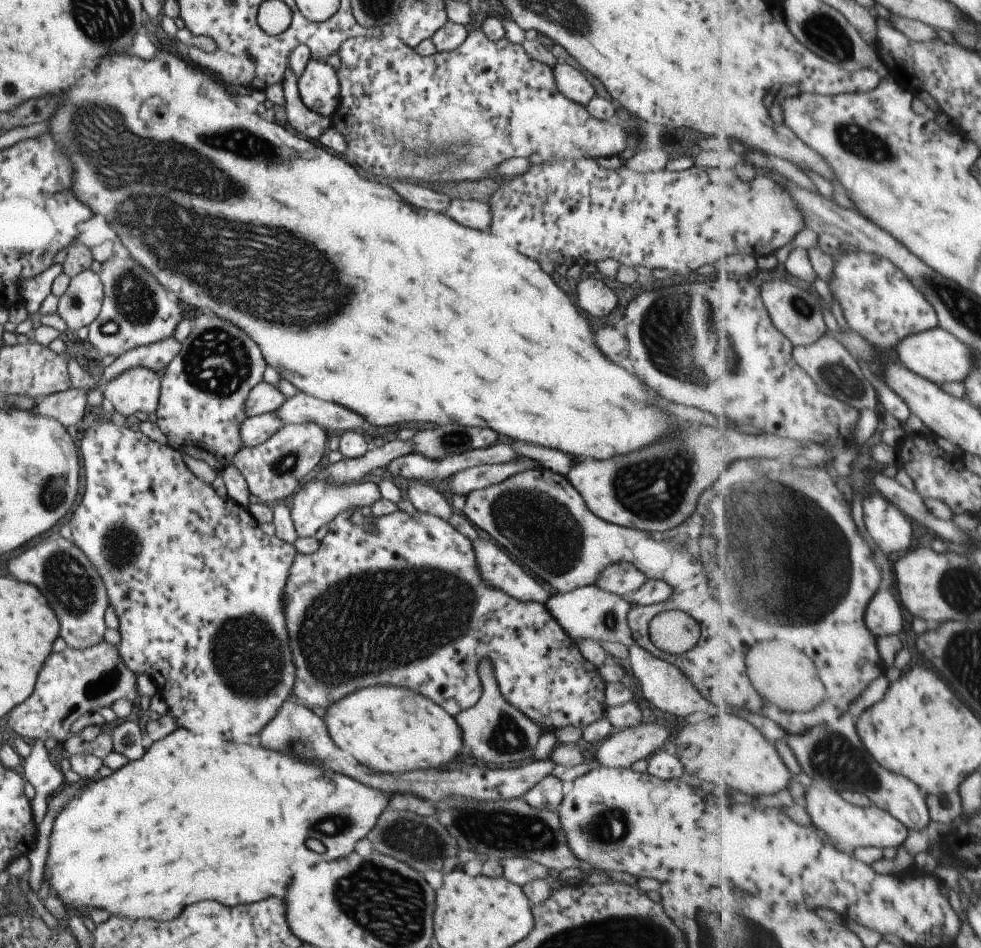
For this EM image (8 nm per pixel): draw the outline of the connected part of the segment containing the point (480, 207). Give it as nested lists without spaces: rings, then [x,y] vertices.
[[[451,200],[451,208],[447,208],[447,216],[475,230],[489,230],[489,222],[492,218],[489,206],[485,202],[475,202],[475,200]]]

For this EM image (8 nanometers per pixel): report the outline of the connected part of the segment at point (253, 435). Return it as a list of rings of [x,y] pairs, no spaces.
[[[273,411],[247,418],[240,426],[242,440],[240,447],[261,444],[283,425],[285,425],[284,422],[278,419]]]

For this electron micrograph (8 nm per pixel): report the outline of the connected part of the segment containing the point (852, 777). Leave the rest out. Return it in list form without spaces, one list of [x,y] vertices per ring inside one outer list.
[[[848,711],[823,724],[817,724],[815,728],[805,731],[803,734],[787,733],[787,745],[793,750],[801,770],[812,780],[814,786],[825,789],[841,791],[859,791],[866,794],[873,804],[890,812],[897,820],[900,820],[907,828],[913,830],[925,830],[931,814],[928,808],[927,795],[923,796],[919,786],[911,782],[909,778],[901,774],[891,774],[889,770],[881,768],[877,760],[869,756],[861,744],[861,738],[857,734],[855,718]]]

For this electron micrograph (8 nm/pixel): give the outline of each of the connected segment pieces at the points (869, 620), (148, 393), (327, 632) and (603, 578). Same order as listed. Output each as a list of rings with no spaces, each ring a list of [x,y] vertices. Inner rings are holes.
[[[881,590],[869,602],[865,622],[875,636],[891,636],[903,630],[903,610],[891,590]]]
[[[142,366],[120,372],[101,387],[102,396],[111,402],[113,412],[133,421],[154,412],[159,391],[160,374]]]
[[[403,511],[383,515],[375,519],[377,534],[365,533],[360,525],[351,523],[352,512],[338,512],[328,523],[327,533],[319,541],[318,549],[311,554],[295,553],[288,568],[287,580],[282,590],[282,607],[284,608],[284,625],[289,637],[291,660],[294,666],[294,679],[290,694],[297,698],[304,707],[327,708],[356,690],[373,685],[391,685],[409,689],[418,695],[432,700],[437,706],[454,717],[461,710],[473,706],[480,697],[482,686],[477,674],[478,664],[483,659],[492,663],[492,675],[501,696],[512,704],[521,714],[536,722],[543,729],[555,730],[572,726],[582,730],[604,713],[604,683],[598,669],[585,660],[578,651],[578,646],[561,630],[557,621],[547,609],[535,601],[520,601],[506,595],[505,592],[491,585],[486,585],[479,574],[474,550],[470,540],[457,532],[446,520],[435,515],[415,512],[413,515]]]
[[[621,561],[606,566],[593,585],[597,585],[604,591],[627,598],[646,580],[646,576],[638,568],[635,568],[631,563]]]

